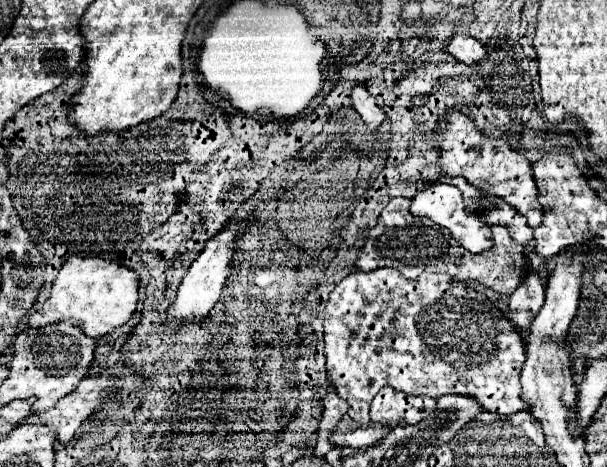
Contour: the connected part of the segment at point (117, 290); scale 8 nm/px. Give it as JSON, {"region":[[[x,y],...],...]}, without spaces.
{"region":[[[71,256],[57,280],[53,282],[53,294],[51,298],[33,312],[27,320],[31,328],[43,328],[47,324],[59,324],[65,320],[75,320],[87,336],[99,338],[105,334],[111,334],[115,328],[129,322],[129,318],[135,314],[139,302],[139,272],[129,270],[127,266],[115,264],[111,260],[103,258],[81,258]]]}

